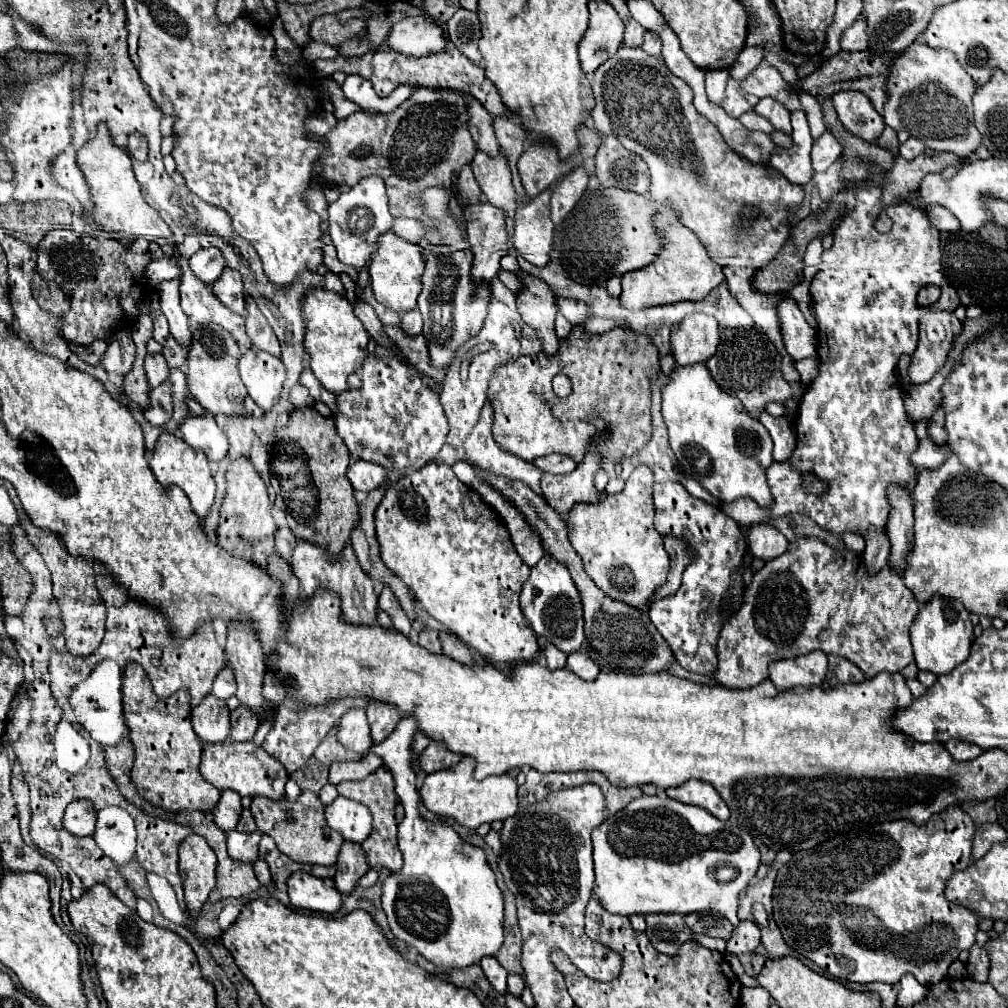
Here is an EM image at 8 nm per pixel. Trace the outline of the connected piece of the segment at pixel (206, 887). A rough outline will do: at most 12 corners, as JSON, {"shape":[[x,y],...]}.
{"shape":[[190,835],[180,843],[180,875],[190,917],[216,887],[216,853]]}

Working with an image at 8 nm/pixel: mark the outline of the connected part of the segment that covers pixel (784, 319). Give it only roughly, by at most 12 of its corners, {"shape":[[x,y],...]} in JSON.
{"shape":[[792,297],[780,301],[784,345],[796,361],[816,355],[816,329]]}

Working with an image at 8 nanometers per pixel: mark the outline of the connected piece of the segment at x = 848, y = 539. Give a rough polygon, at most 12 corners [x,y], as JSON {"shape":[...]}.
{"shape":[[845,533],[846,547],[860,555],[865,548],[865,540],[856,533]]}

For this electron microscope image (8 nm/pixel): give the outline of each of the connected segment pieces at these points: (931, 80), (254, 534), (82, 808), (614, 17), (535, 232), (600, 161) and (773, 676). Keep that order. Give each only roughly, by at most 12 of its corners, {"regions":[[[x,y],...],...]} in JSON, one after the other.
{"regions":[[[914,41],[888,77],[884,121],[968,161],[978,85]],[[252,463],[230,465],[218,545],[268,569],[276,525]],[[88,799],[66,807],[64,829],[76,837],[94,833],[96,809]],[[588,3],[590,25],[578,45],[594,73],[620,43],[624,25],[610,3]],[[552,187],[518,207],[512,245],[534,265],[552,251]],[[604,137],[596,153],[602,187],[648,191],[646,163]],[[822,651],[770,663],[770,681],[788,691],[826,681]]]}

